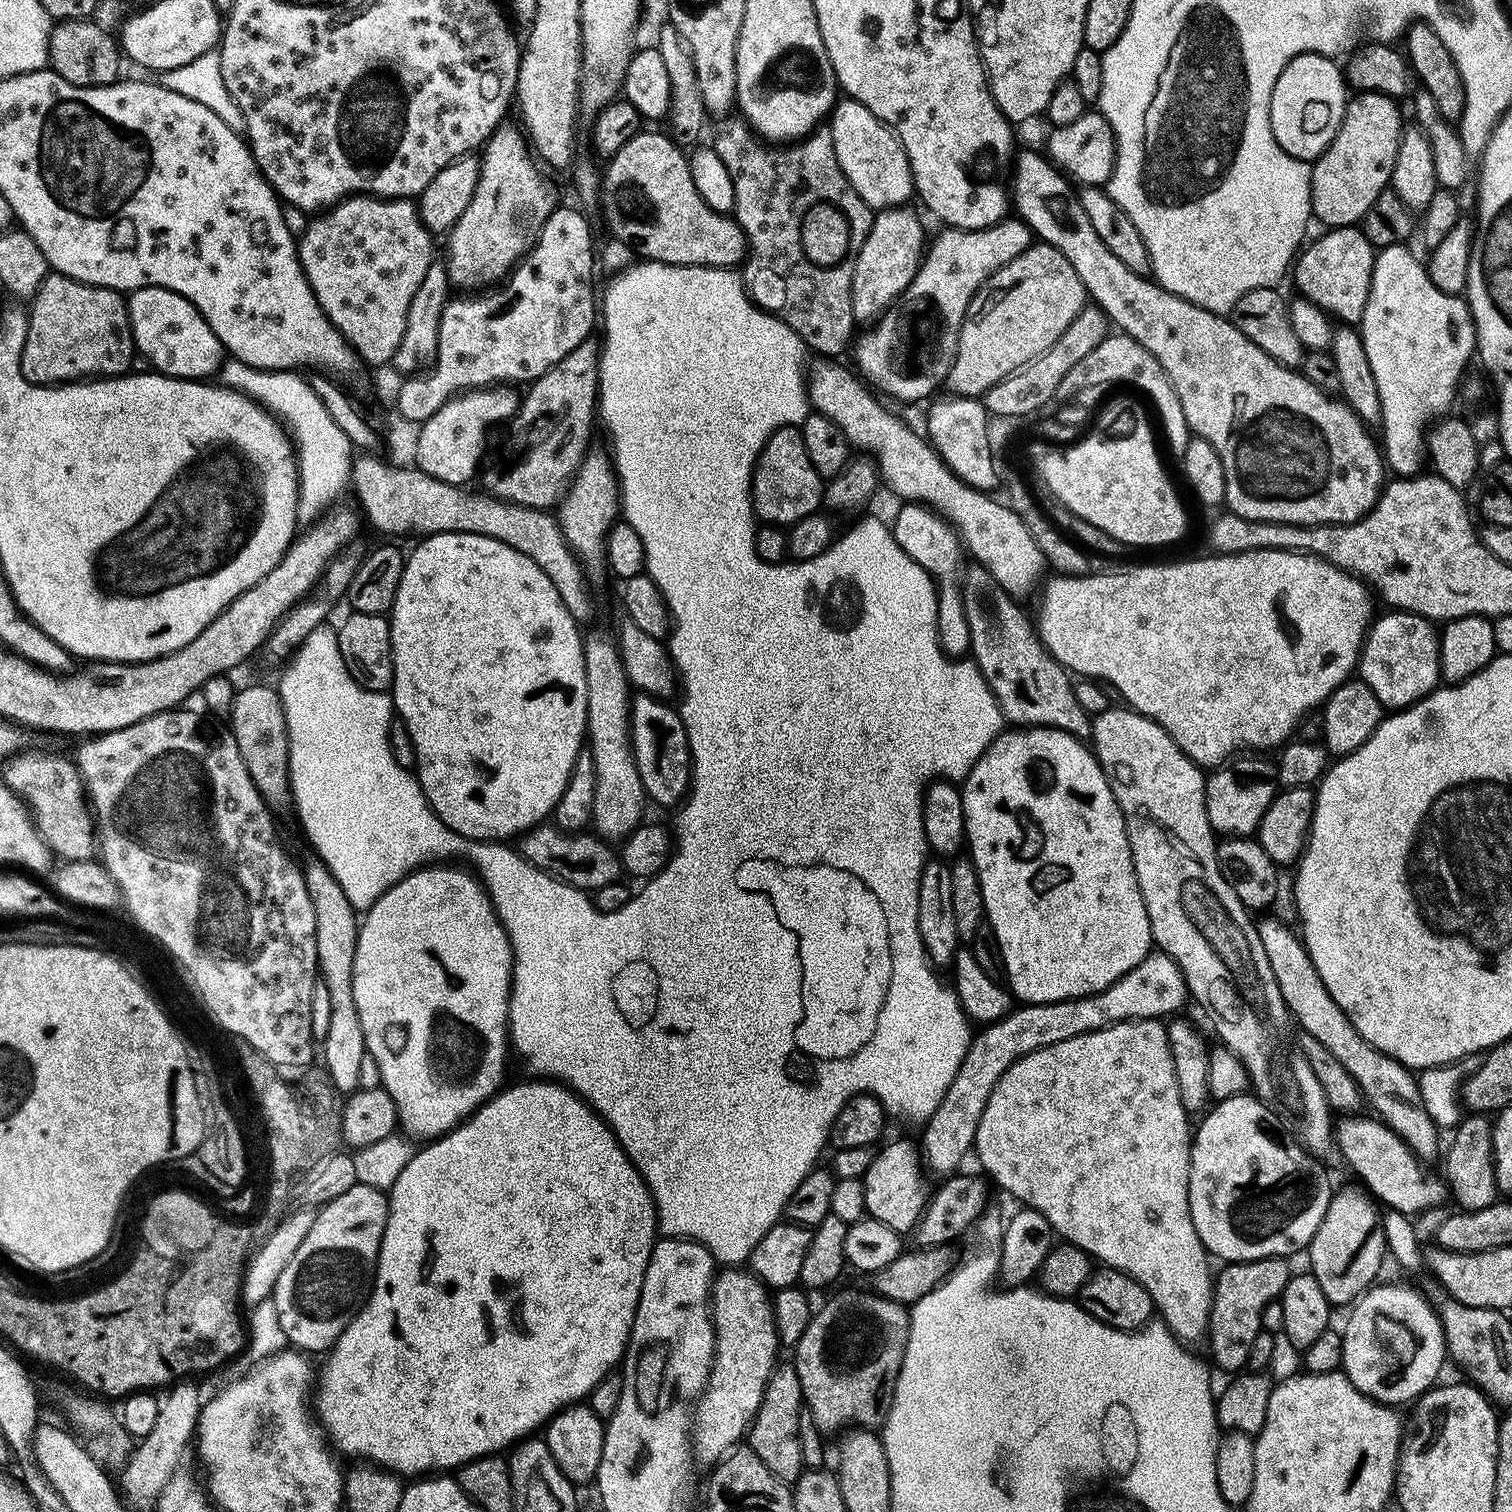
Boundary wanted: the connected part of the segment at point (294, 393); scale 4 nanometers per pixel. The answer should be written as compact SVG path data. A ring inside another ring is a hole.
M235 358L225 359L222 365L223 383L235 392L243 393L250 401L279 418L300 440L308 440L308 448L298 452L300 473L300 498L298 512L308 522L315 521L340 496L340 491L349 485L352 475L354 447L346 434L338 428L334 418L327 413L318 394L309 381L292 370L270 372L263 368L252 368Z

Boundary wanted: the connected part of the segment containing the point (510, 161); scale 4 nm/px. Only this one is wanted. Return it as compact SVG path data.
M500 126L488 137L482 148L484 156L479 157L480 177L470 204L446 232L446 275L460 290L480 290L495 285L499 276L505 277L536 243L546 218L558 207L555 186L540 173L541 165L534 159L525 133L516 128Z

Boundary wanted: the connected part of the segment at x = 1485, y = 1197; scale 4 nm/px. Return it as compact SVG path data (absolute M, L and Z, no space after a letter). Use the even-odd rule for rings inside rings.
M1468 1114L1455 1125L1452 1145L1448 1148L1448 1157L1444 1160L1444 1176L1447 1187L1456 1195L1459 1206L1464 1210L1489 1207L1498 1200L1496 1187L1496 1166L1492 1154L1493 1121L1484 1114Z

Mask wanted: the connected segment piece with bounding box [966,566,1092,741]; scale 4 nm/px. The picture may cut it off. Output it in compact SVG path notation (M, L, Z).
M974 568L966 629L970 656L987 678L1005 721L1016 726L1057 728L1069 732L1077 740L1087 741L1092 734L1092 716L1078 702L1068 669L1050 655L1033 621L1031 624L1024 617L1023 610L1016 605L1019 603L995 581L987 568Z

